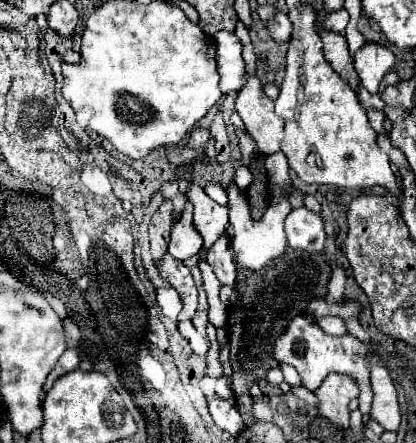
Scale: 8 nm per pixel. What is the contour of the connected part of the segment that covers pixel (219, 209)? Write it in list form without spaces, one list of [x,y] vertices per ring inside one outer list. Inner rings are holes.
[[[189,183],[187,187],[187,199],[193,203],[193,223],[195,229],[203,235],[203,247],[209,249],[221,235],[221,231],[227,225],[229,209],[227,206],[217,205],[213,199],[209,199],[201,185]]]

